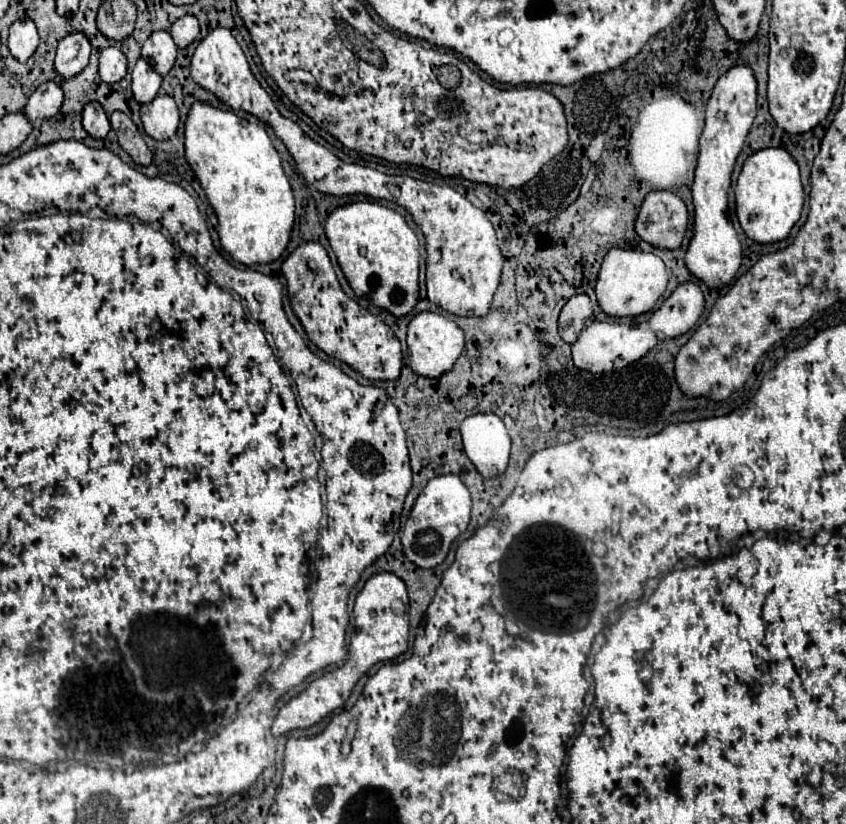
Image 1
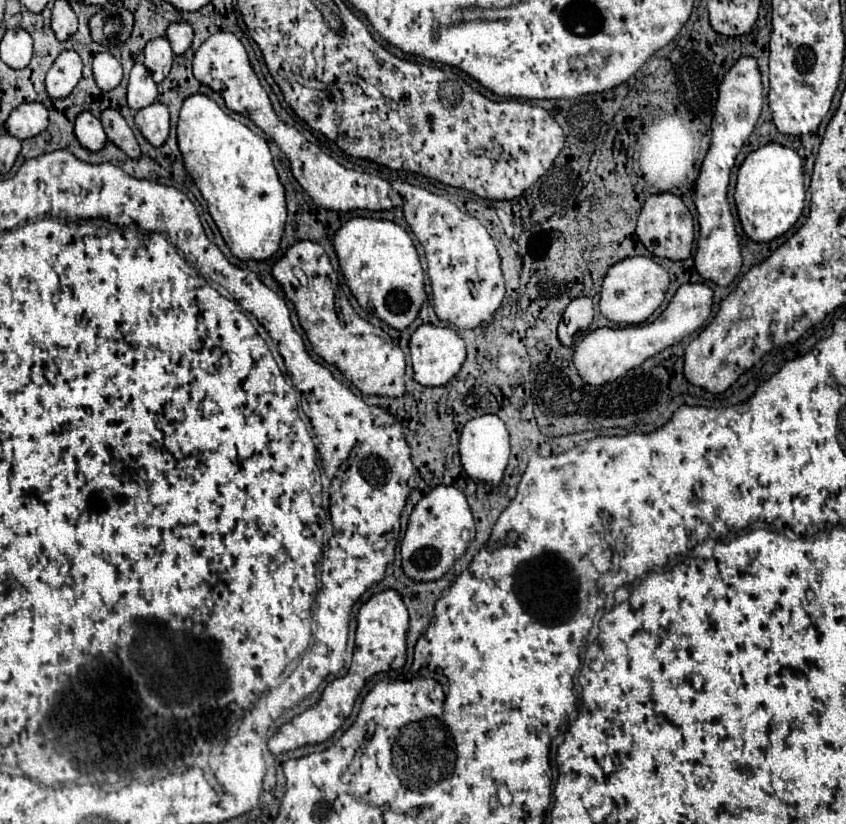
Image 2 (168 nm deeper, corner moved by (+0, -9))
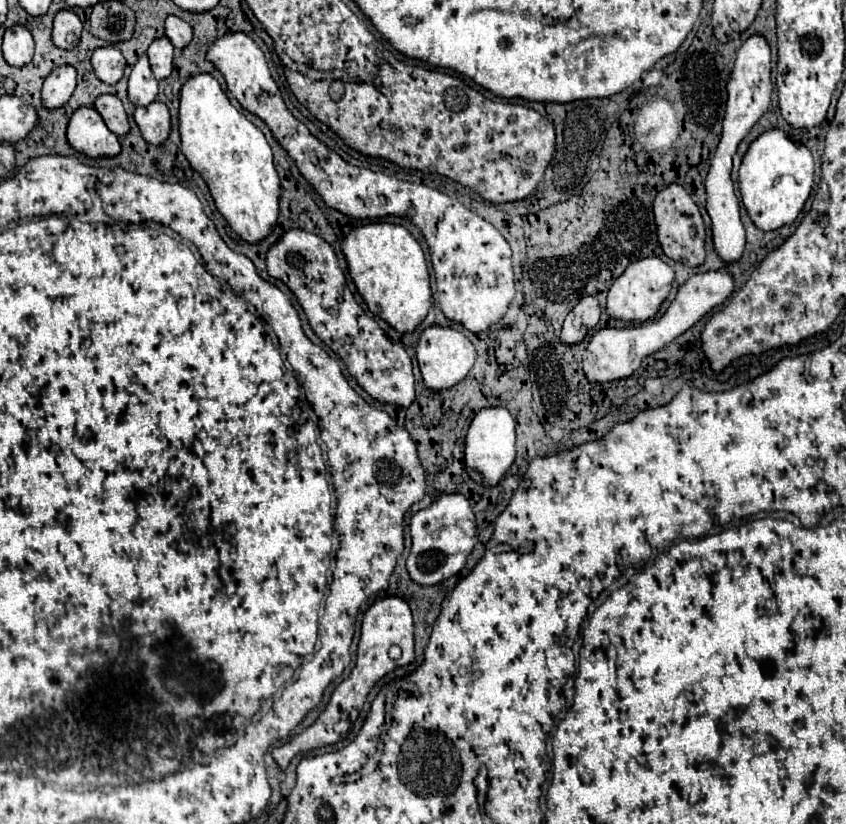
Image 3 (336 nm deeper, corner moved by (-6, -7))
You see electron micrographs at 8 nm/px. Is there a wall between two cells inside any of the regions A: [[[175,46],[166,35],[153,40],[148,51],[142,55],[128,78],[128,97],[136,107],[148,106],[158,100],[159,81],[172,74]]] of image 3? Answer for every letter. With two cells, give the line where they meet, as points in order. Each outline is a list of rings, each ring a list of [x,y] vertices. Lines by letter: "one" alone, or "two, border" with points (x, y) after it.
A: two, border (146, 54), (149, 68), (158, 81)

